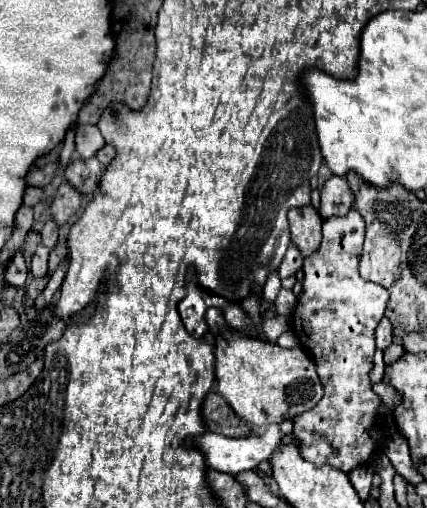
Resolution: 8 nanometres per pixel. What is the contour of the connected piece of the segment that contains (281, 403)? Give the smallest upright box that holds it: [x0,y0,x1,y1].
[206,307,322,427]

